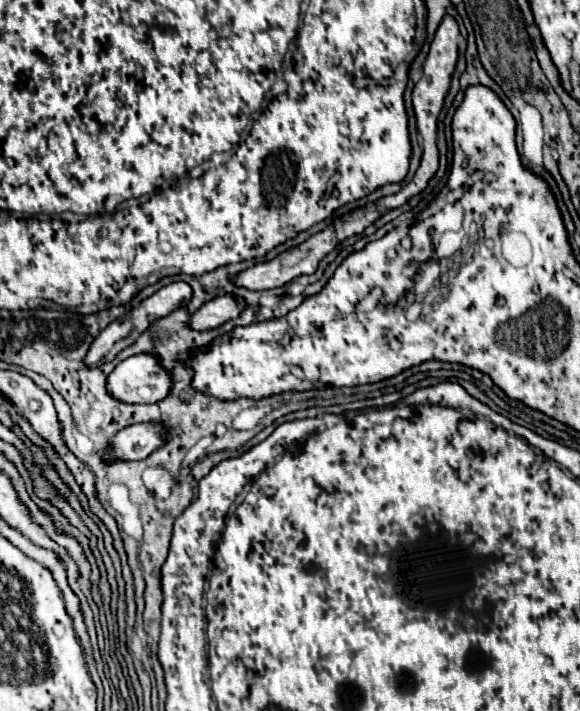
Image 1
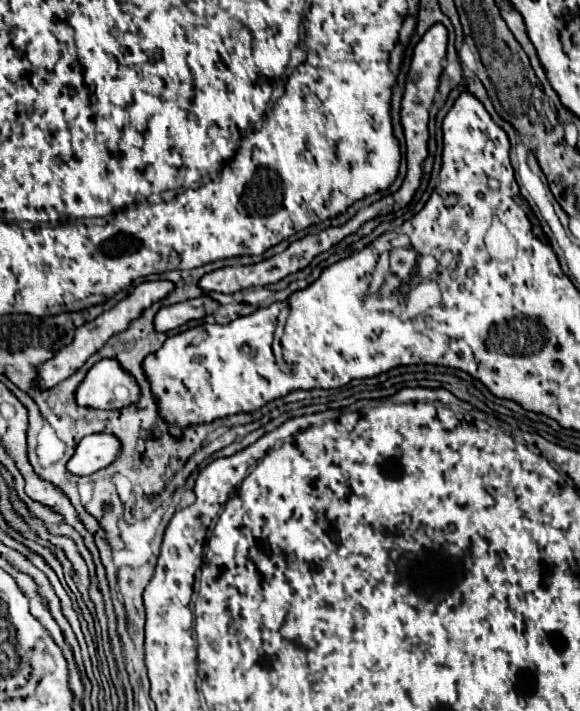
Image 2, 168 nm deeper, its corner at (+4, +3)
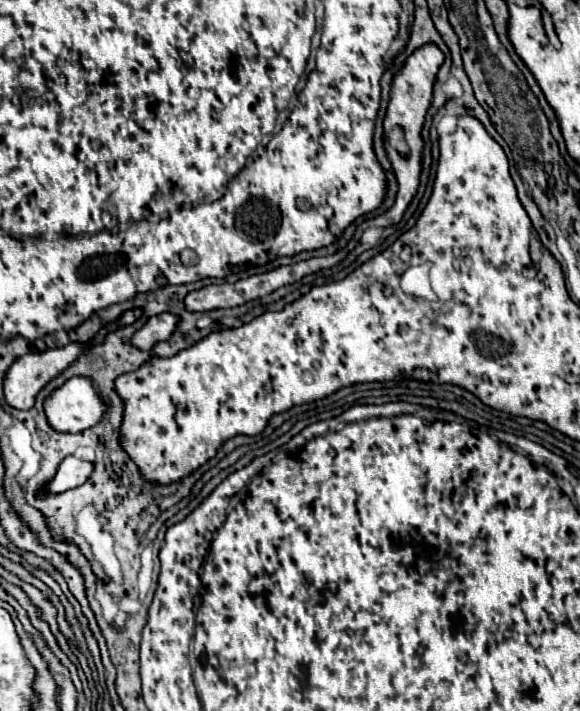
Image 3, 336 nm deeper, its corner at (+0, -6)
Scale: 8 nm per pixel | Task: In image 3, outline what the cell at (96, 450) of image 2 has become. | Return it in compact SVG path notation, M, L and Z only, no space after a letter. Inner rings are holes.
M68 456L60 464L54 480L48 484L48 490L50 492L64 492L64 490L82 486L92 476L92 472L94 472L94 462L86 462L76 456Z

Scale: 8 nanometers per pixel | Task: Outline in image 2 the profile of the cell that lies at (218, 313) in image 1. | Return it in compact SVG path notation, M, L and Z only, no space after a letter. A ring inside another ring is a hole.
M202 295L198 299L190 299L190 301L182 301L176 305L160 307L160 311L154 317L154 329L160 333L168 333L172 329L186 325L188 321L202 319L204 315L208 315L216 309L218 309L218 303L214 299L210 299L208 295Z

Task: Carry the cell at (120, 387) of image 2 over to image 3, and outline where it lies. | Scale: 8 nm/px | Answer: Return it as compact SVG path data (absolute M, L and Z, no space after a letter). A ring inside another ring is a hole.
M76 376L44 402L48 422L60 432L80 432L96 426L108 412L106 400L94 386L94 380Z

